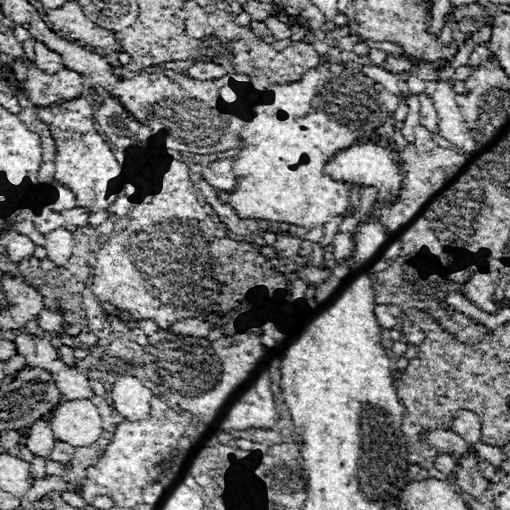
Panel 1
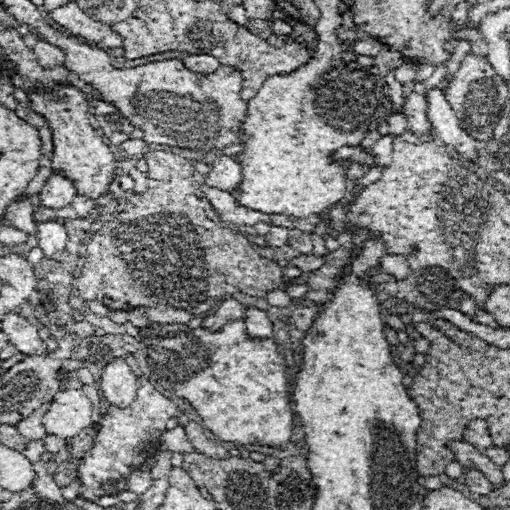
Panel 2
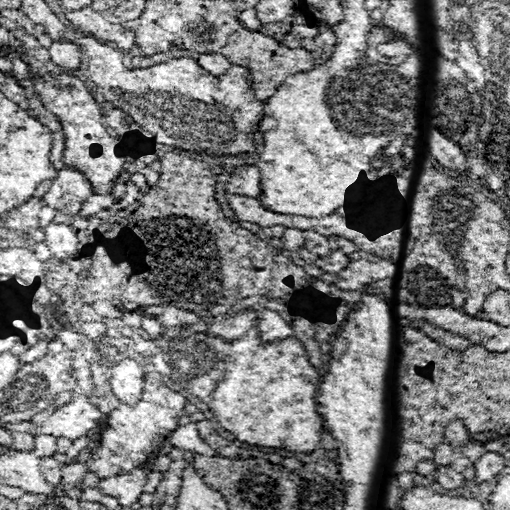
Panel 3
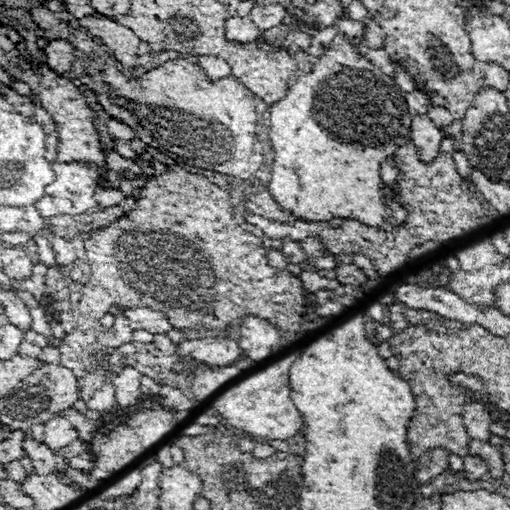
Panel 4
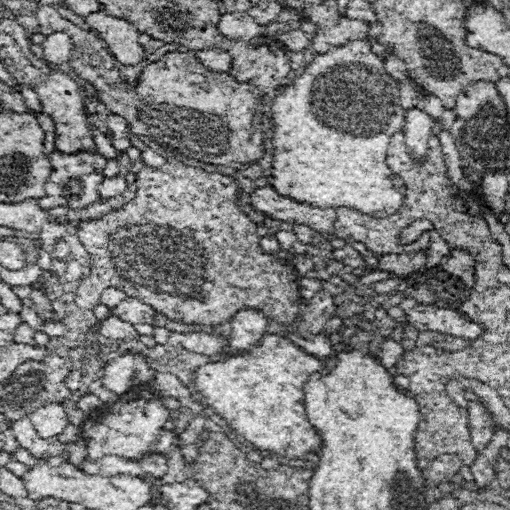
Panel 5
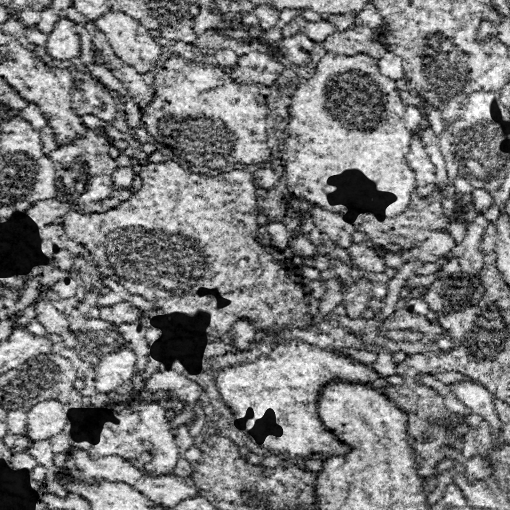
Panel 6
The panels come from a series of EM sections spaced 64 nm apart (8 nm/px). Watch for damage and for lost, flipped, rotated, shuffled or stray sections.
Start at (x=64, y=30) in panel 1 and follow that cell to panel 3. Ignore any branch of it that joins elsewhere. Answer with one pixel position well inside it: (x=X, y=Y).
(x=86, y=20)

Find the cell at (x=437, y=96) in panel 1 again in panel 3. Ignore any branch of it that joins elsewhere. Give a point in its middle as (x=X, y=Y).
(x=450, y=156)

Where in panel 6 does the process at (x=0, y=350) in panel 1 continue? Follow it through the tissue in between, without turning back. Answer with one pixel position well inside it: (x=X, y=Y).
(x=2, y=331)

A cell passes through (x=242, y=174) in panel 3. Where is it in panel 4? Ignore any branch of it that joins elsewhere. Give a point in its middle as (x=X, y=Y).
(x=262, y=204)

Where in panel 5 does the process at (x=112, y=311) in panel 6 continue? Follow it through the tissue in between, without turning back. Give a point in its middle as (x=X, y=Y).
(x=133, y=310)

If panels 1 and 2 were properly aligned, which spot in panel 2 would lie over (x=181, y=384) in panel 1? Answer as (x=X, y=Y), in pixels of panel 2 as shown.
(x=166, y=371)

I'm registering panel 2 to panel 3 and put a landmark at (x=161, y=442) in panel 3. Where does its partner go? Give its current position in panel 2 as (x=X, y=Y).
(x=152, y=441)

